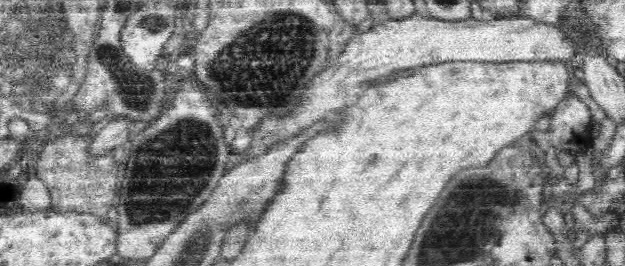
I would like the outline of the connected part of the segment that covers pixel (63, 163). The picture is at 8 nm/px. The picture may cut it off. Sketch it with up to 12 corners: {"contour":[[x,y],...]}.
{"contour":[[59,132],[30,173],[56,211],[108,214],[120,162]]}

